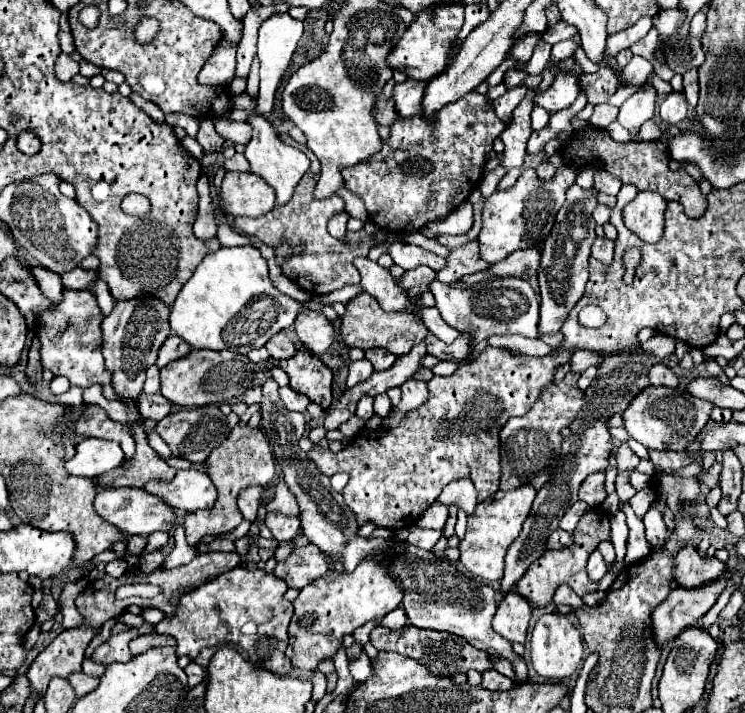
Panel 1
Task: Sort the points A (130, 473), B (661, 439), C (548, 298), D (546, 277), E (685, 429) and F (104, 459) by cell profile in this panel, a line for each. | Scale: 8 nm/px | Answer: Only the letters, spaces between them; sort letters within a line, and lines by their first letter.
A
B E
C D
F

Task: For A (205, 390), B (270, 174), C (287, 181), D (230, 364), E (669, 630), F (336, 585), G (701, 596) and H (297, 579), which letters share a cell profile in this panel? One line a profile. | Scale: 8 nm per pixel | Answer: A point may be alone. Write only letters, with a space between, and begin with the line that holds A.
A D
B C
E G
F
H

